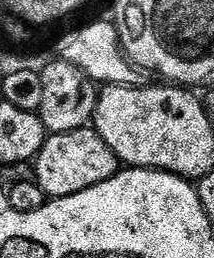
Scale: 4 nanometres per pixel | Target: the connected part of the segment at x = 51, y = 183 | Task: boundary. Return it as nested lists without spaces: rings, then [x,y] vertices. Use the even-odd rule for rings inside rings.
[[[86,128],[75,132],[49,134],[45,139],[43,148],[37,153],[36,166],[35,181],[39,184],[39,188],[43,188],[46,199],[52,200],[75,196],[75,192],[83,192],[95,184],[103,184],[103,180],[111,180],[119,172],[119,159],[115,156],[115,152],[111,152],[108,144],[97,134],[96,129]]]

